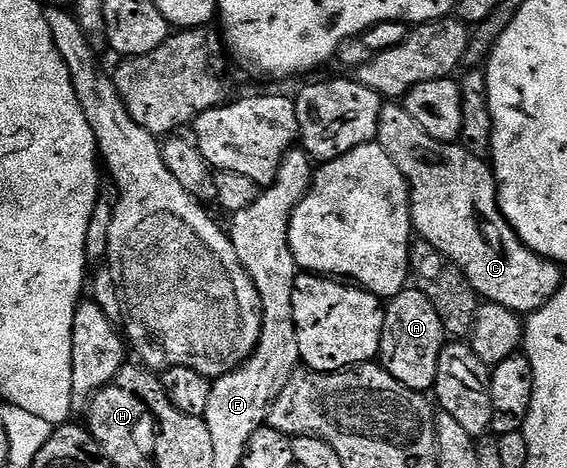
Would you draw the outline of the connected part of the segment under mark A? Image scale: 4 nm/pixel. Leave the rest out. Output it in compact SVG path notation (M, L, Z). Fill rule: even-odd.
M406 288L388 299L383 320L379 365L391 372L391 376L395 376L399 384L412 390L432 391L437 384L439 356L445 345L447 335L439 320L439 312L435 312L431 300L427 300L421 290Z

